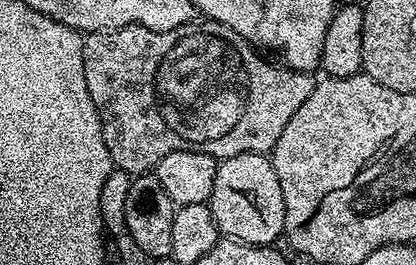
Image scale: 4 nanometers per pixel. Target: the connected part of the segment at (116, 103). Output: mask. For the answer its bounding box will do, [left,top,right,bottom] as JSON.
[82,23,314,175]

